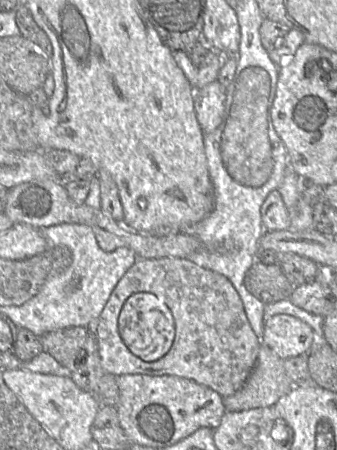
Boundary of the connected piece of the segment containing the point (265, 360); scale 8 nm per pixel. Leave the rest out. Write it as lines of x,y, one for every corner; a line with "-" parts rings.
265,343
260,344
257,362
244,385
234,394
223,397
223,404
227,412
244,411
258,407
274,406
274,404
287,394
294,384
286,374
284,360
281,359

